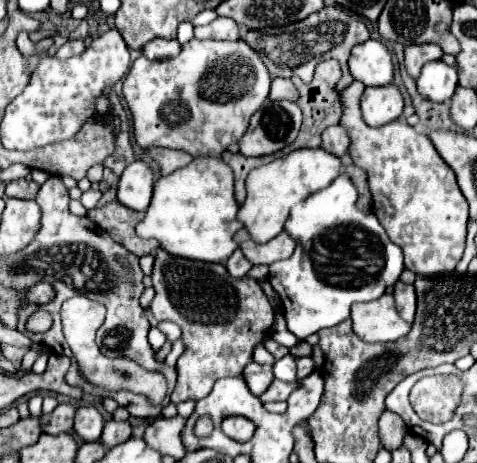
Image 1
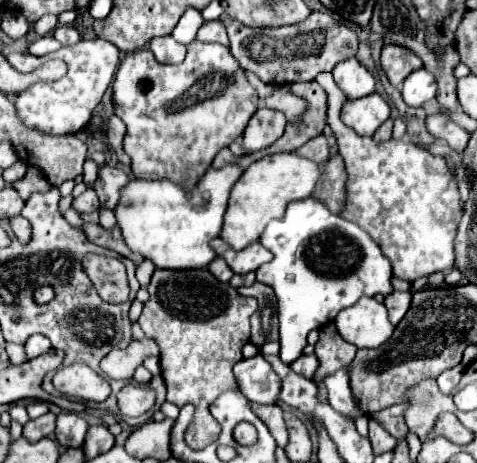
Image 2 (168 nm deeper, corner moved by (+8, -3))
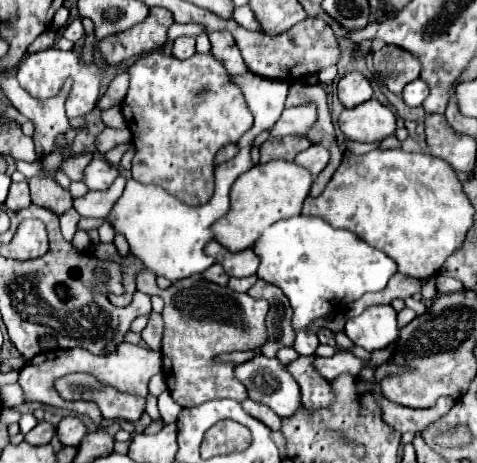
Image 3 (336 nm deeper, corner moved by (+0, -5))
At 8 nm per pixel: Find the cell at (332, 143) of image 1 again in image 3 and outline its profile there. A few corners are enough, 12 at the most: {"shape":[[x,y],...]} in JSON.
{"shape":[[312,144],[294,162],[318,176],[330,162],[324,146]]}

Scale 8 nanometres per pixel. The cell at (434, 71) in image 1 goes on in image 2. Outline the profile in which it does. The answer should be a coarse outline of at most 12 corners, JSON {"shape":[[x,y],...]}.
{"shape":[[424,68],[406,76],[402,98],[422,106],[436,96],[436,80]]}

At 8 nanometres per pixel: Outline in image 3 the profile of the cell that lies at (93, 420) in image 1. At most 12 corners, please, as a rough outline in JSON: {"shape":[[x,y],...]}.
{"shape":[[66,416],[56,434],[64,446],[80,446],[88,428],[78,416]]}

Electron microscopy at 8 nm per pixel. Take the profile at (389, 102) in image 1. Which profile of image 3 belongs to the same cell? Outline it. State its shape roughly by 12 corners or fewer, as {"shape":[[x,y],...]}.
{"shape":[[370,98],[342,110],[348,140],[376,142],[394,134],[396,116]]}

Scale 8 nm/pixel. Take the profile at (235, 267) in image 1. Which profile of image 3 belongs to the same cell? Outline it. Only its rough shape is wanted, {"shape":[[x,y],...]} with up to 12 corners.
{"shape":[[212,264],[202,276],[226,286],[230,276],[220,264]]}

